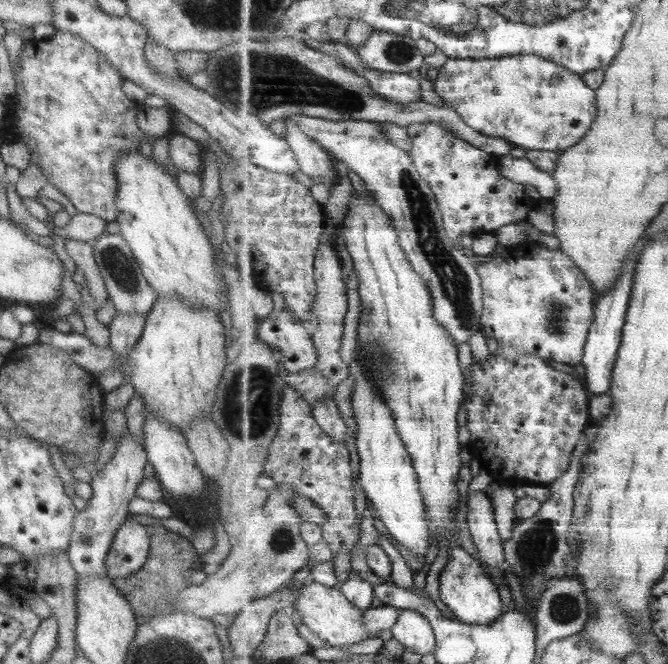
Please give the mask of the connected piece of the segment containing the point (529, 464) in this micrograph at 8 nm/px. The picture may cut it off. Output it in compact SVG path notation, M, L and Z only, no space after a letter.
M499 345L497 354L489 354L483 364L472 362L467 380L473 384L465 394L464 403L467 410L466 426L471 432L468 445L493 481L507 481L512 485L533 482L550 486L572 468L577 445L585 437L584 430L592 424L591 396L583 379L551 368L547 361L536 354Z

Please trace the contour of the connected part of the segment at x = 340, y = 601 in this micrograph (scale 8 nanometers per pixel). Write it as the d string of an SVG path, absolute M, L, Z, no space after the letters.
M309 580L300 590L300 597L295 608L301 615L302 622L327 645L345 648L370 638L364 623L365 612L352 603L340 588L331 588L315 580Z

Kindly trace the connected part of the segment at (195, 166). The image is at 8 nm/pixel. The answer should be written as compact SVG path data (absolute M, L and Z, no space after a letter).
M175 134L168 139L169 156L173 166L178 171L190 172L191 174L200 174L202 172L202 150L201 144L196 140L187 138L180 134Z

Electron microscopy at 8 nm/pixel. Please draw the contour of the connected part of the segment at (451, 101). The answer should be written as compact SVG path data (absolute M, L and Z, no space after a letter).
M535 53L501 58L448 59L440 68L439 78L434 81L434 90L444 104L454 108L471 128L504 138L515 147L527 150L557 152L557 149L571 149L584 140L600 113L597 91L585 82L584 75Z

